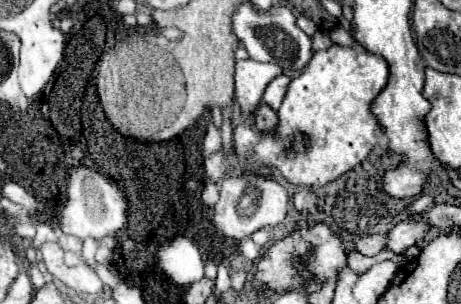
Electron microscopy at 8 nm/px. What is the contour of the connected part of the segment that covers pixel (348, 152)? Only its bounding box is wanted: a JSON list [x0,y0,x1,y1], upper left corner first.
[204,44,388,186]

